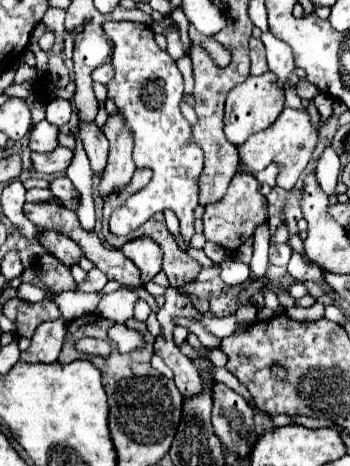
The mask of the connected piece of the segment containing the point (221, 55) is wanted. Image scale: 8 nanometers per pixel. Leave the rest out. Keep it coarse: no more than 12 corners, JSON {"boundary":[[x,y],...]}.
{"boundary":[[192,24],[188,28],[192,44],[210,54],[214,64],[226,68],[230,52],[212,36],[200,34]]}

